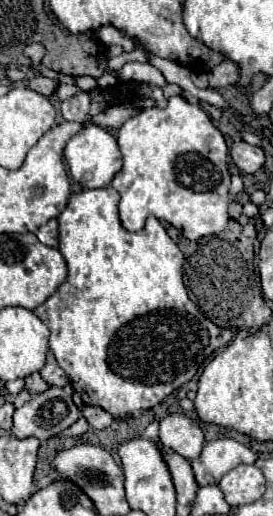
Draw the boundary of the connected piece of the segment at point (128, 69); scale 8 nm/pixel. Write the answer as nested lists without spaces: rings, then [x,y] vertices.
[[[126,63],[120,71],[118,71],[118,79],[134,79],[138,83],[150,83],[150,85],[166,85],[166,79],[162,77],[162,73],[152,67],[150,63]]]

